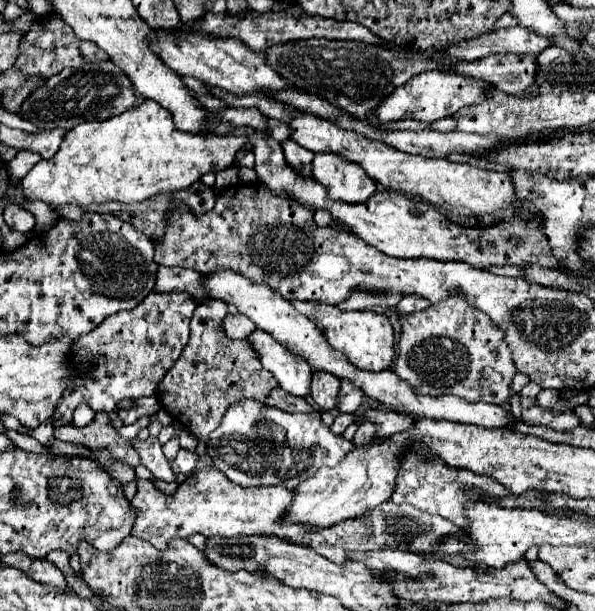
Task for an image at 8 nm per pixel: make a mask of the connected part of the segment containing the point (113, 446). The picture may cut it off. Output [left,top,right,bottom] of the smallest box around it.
[55,412,140,468]

